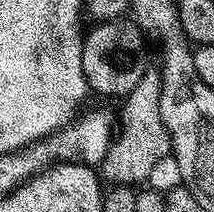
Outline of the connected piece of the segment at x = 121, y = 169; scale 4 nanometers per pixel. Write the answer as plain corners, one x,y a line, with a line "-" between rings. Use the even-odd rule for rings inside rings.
150,67
147,68
146,74
140,79
140,83
136,83
136,87
132,87
132,91
126,94
124,100
121,102
122,105
122,121
120,117
120,124
116,129
116,136
111,140
110,150
106,152
106,158
102,160
100,166
100,177
103,182
109,183
111,186
116,185
128,185
131,187
141,186
143,183
148,182
148,175
152,172
152,167
155,163
160,159
164,159
165,157
171,156
172,150
170,148
170,136
168,135
168,131
164,127
164,119
160,119
160,103
158,100
160,99
160,91
162,90
162,74
159,72
157,68

